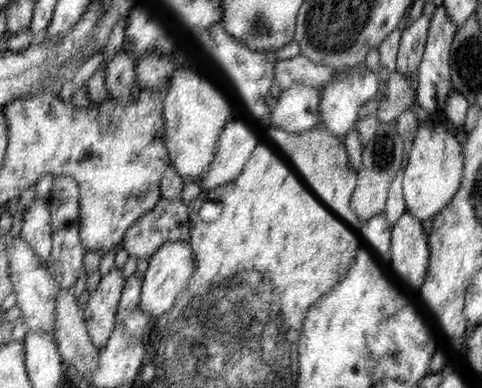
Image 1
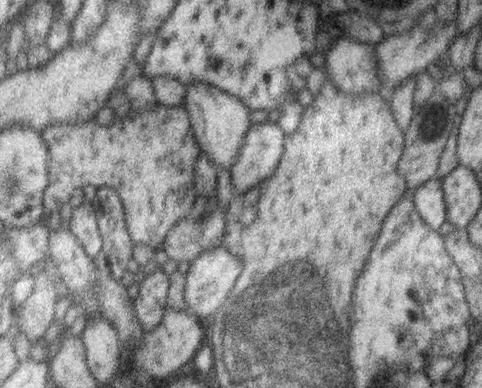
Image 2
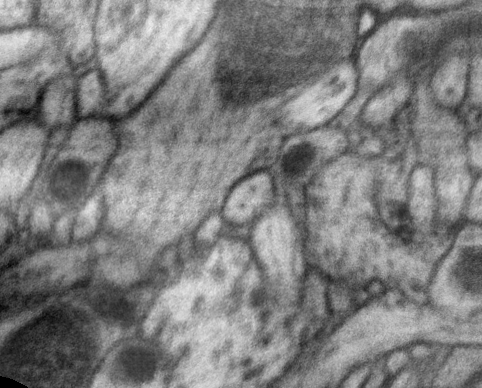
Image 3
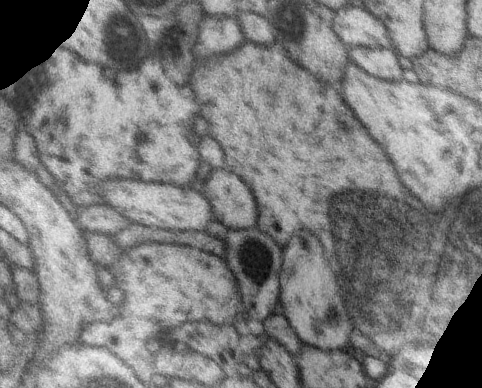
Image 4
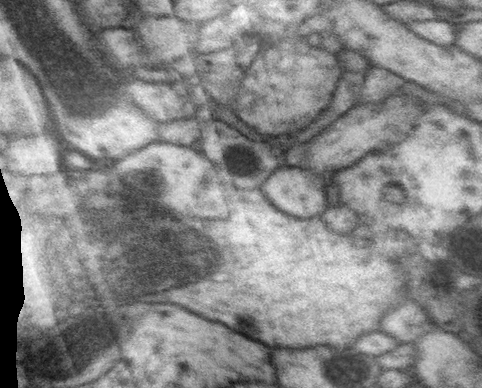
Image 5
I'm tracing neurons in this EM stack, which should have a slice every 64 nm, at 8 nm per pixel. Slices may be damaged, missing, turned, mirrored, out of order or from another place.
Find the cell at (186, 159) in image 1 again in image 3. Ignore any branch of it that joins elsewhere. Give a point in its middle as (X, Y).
(276, 240)

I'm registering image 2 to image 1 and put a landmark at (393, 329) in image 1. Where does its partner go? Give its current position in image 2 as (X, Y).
(429, 306)

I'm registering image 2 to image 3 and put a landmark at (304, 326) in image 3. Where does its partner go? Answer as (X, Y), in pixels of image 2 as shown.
(168, 55)

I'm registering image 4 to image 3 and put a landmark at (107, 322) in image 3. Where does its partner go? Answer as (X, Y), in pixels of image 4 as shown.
(166, 34)

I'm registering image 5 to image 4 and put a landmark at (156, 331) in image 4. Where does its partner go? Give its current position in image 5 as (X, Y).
(265, 37)

